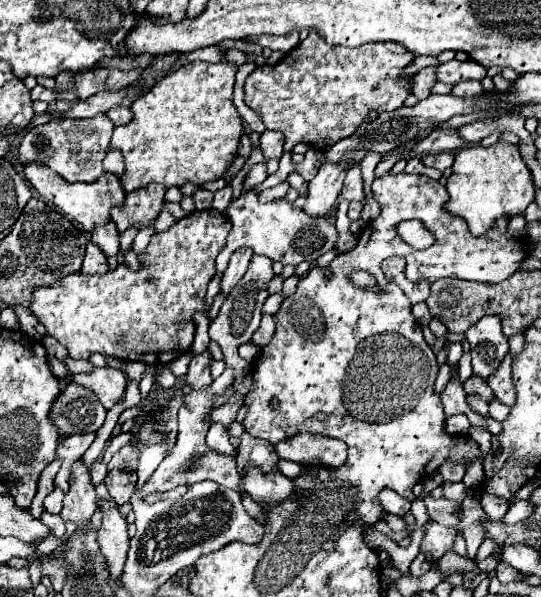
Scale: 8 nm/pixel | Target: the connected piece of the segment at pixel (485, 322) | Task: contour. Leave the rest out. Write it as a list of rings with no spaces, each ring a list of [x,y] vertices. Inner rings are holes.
[[[485,316],[473,324],[467,332],[467,342],[471,344],[473,374],[487,378],[499,366],[499,360],[509,352],[507,338],[501,332],[499,316]]]

